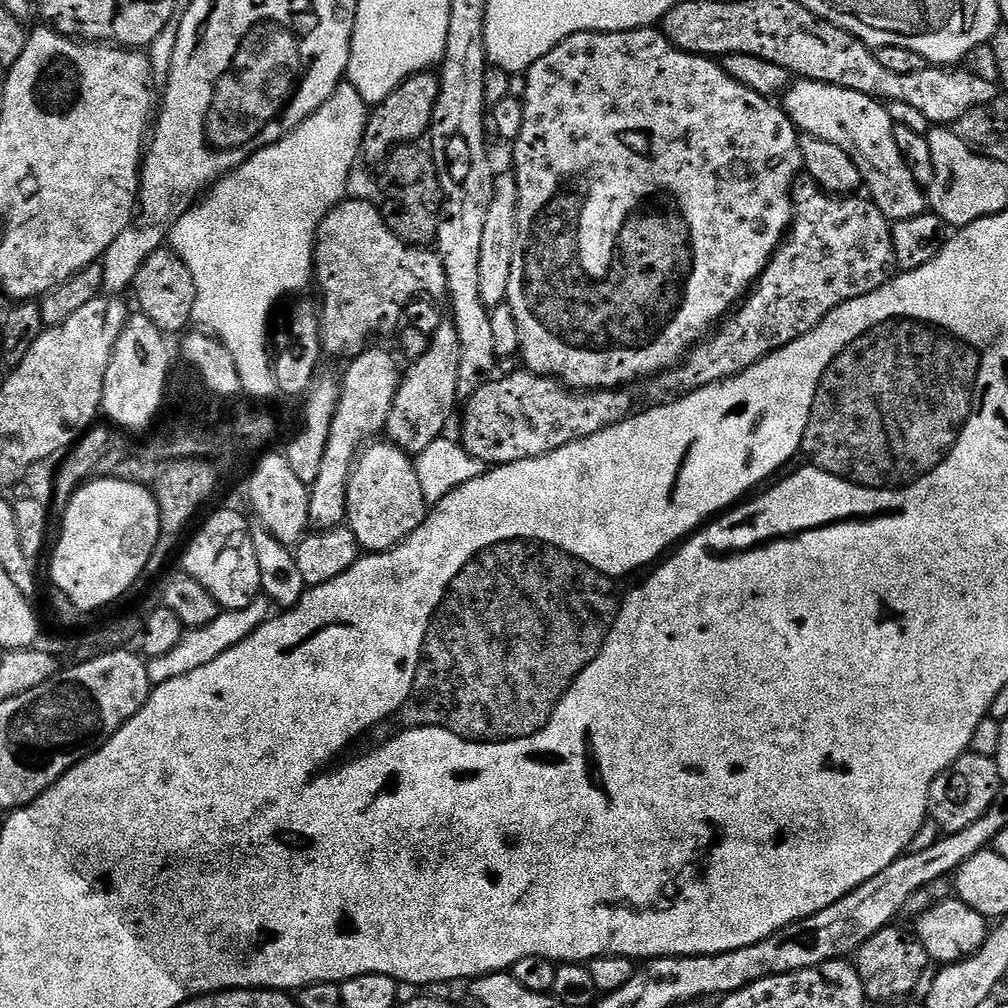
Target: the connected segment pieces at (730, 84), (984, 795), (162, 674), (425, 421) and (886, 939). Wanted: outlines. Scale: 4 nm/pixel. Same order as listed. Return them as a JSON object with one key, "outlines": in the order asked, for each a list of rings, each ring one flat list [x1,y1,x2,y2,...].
{"outlines":[[[656,26,650,28,635,28,629,32,579,32,570,38,566,38,550,54,538,58,538,62,530,65,526,73,526,94,524,95,524,113,526,122,522,122,522,134,511,145,512,164,516,185,518,186,518,198,520,207,517,211,518,238,514,250,514,266,510,270,510,286,508,287,507,303,512,308,514,318,520,327,520,352,524,356,523,367,530,372,536,372,540,376,551,376,567,384,573,390,620,390,625,386,632,386,635,380,643,376,655,378,661,372,675,368,701,340,705,339,713,331,714,326,719,325,743,301,744,297,752,291,760,275,766,270,766,266,772,261,772,255,777,248,784,243,785,235,792,227,794,215,794,199,792,200,792,187,796,184,796,175,801,175,804,159,800,149,800,136,791,118,784,113,779,103,773,102,767,96,754,94,746,86,742,86,734,80,724,69,723,63,707,56,695,56,674,47,666,38,666,34]],[[969,751,959,756,946,770,942,770,938,778,934,778,928,799,929,817,945,833,951,834,966,830,974,826,974,822,978,822,978,818,982,818,986,810,992,808,994,798,999,794,1001,787,1002,781,995,759,990,756,979,756]],[[261,594,254,602,250,602,250,606,242,606,242,610,221,611,220,616,214,618,214,622,210,622,210,626,187,629,182,642,178,642,178,646,174,646,174,650,169,650,166,654,158,654,148,660,150,682,154,686,174,682,174,678,182,678,186,674,191,674,193,670,198,670,201,666,214,662,214,658,222,658,222,654,226,654,226,650,238,646,238,642,242,642,250,634,254,634,254,630,258,630,258,626,262,626,264,621,269,619,273,608,272,601]],[[446,320,430,337,426,354,405,369,386,424,387,437,408,455,420,455,447,431,446,424,460,400,457,394,460,366,461,342,457,326]],[[897,926,878,930,854,953,854,963,858,974,864,980,864,993,869,1001,900,1000,908,996,920,984,924,971,930,967,930,961,920,939,911,931,903,932]]]}

